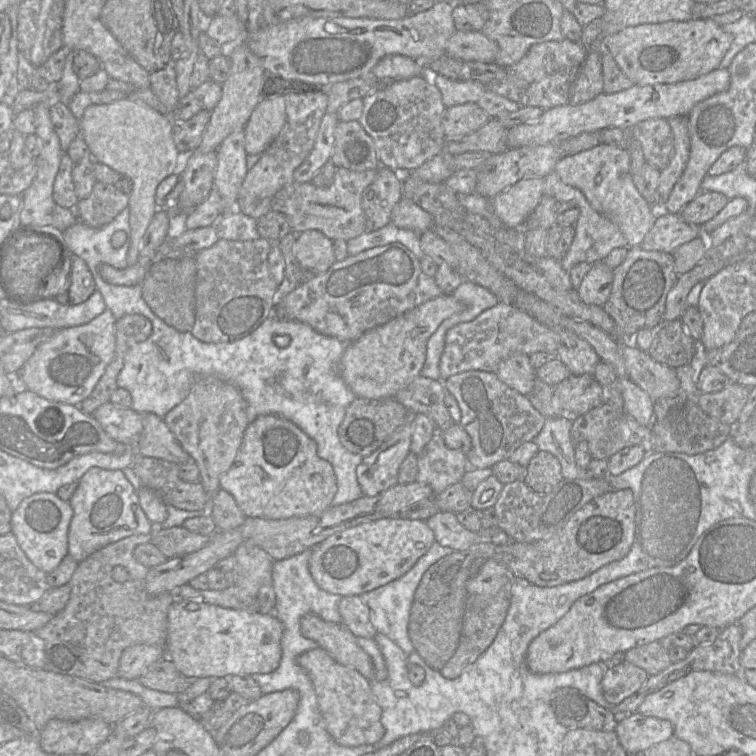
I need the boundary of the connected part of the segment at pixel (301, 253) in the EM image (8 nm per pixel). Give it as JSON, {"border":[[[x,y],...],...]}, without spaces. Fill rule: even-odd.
{"border":[[[317,230],[297,234],[294,255],[300,266],[310,275],[326,272],[337,261],[333,241]]]}

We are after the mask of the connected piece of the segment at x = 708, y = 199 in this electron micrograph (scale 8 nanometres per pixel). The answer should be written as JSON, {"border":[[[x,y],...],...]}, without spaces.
{"border":[[[701,191],[679,214],[686,222],[702,225],[722,210],[728,201],[729,198],[720,192]]]}

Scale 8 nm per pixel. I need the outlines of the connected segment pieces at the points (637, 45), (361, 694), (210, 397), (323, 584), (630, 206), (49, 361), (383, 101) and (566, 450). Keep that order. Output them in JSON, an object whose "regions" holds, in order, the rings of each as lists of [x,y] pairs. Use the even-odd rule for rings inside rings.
{"regions":[[[[692,18],[629,26],[601,37],[598,45],[612,54],[619,68],[634,84],[654,85],[693,80],[718,69],[733,38],[711,18]]],[[[320,647],[302,653],[297,663],[309,675],[326,729],[338,744],[355,747],[381,740],[385,734],[382,709],[374,698],[368,679],[357,670],[338,663]]],[[[212,377],[198,378],[184,399],[163,417],[182,448],[189,454],[200,473],[199,481],[212,497],[220,487],[220,477],[233,464],[248,426],[247,404],[232,383]]],[[[388,517],[334,533],[313,547],[309,571],[323,590],[360,596],[406,574],[436,542],[424,520]]],[[[600,143],[588,150],[563,156],[555,165],[554,172],[562,182],[579,189],[598,213],[615,223],[625,236],[628,247],[641,245],[645,235],[655,223],[657,212],[636,188],[630,172],[630,154],[626,149]]],[[[109,309],[87,324],[57,330],[18,371],[26,390],[50,401],[80,405],[93,391],[115,355],[116,319]]],[[[420,75],[394,81],[384,89],[374,89],[363,98],[363,113],[358,120],[374,141],[380,166],[399,173],[410,173],[442,152],[446,140],[442,117],[446,110],[439,89],[428,76]]],[[[547,418],[534,438],[540,451],[552,453],[560,461],[563,479],[593,478],[588,469],[580,468],[575,461],[575,447],[571,441],[572,421],[563,418]]]]}

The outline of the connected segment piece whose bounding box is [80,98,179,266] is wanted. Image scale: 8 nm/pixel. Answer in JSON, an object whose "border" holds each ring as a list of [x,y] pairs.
{"border":[[[129,98],[91,105],[80,120],[80,136],[96,162],[107,165],[133,182],[128,204],[131,229],[128,266],[138,262],[145,232],[159,209],[155,204],[156,189],[164,179],[174,174],[177,167],[179,151],[173,139],[173,125],[169,115]]]}

